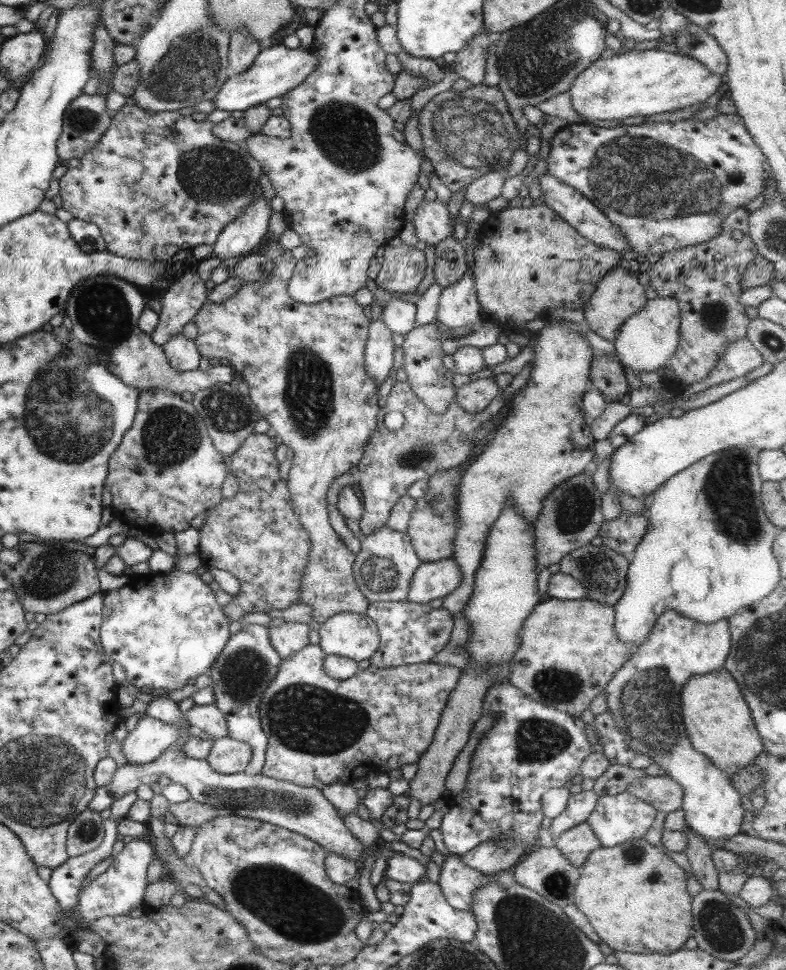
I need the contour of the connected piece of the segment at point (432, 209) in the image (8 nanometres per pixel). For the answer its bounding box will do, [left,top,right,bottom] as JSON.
[414,200,455,245]

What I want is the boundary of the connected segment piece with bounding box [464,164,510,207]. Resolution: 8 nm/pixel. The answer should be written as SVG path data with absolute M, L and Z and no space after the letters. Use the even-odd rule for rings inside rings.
M510 164L504 169L489 170L485 175L477 178L466 188L464 201L467 200L474 207L484 207L488 202L494 200L502 193L502 186L507 179L507 170Z

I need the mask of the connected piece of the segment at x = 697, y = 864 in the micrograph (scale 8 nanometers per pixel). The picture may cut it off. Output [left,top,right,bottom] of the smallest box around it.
[684,823,719,890]

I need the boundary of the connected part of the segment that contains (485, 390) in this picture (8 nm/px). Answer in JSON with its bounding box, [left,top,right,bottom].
[454,377,501,414]

